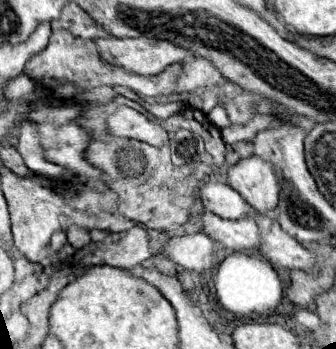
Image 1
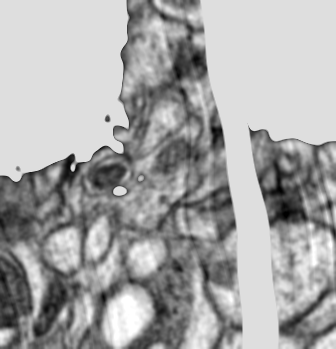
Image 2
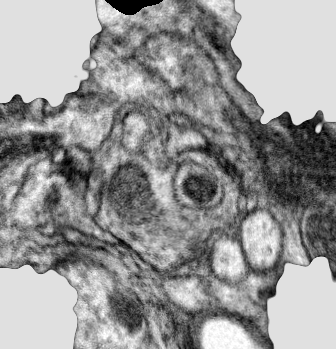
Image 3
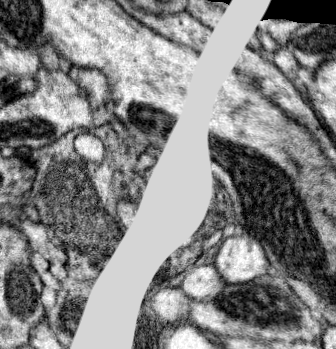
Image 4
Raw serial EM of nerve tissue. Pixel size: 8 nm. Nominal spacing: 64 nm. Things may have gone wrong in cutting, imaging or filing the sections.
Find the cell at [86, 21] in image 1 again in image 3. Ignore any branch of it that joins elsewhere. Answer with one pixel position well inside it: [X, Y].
[128, 45]

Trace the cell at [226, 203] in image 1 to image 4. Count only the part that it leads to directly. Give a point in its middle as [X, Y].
[201, 281]

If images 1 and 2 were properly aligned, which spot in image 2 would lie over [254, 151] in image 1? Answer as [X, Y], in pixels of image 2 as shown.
[48, 230]

